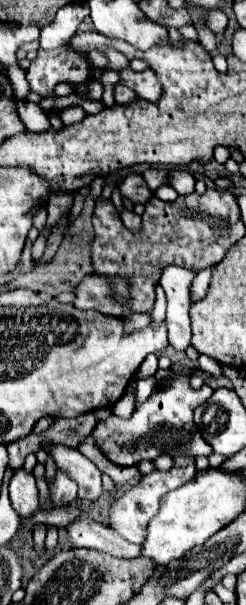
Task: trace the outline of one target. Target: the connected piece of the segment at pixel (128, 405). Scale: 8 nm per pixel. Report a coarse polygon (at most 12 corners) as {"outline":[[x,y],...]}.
{"outline":[[134,396],[120,398],[112,412],[130,418],[134,412]]}

